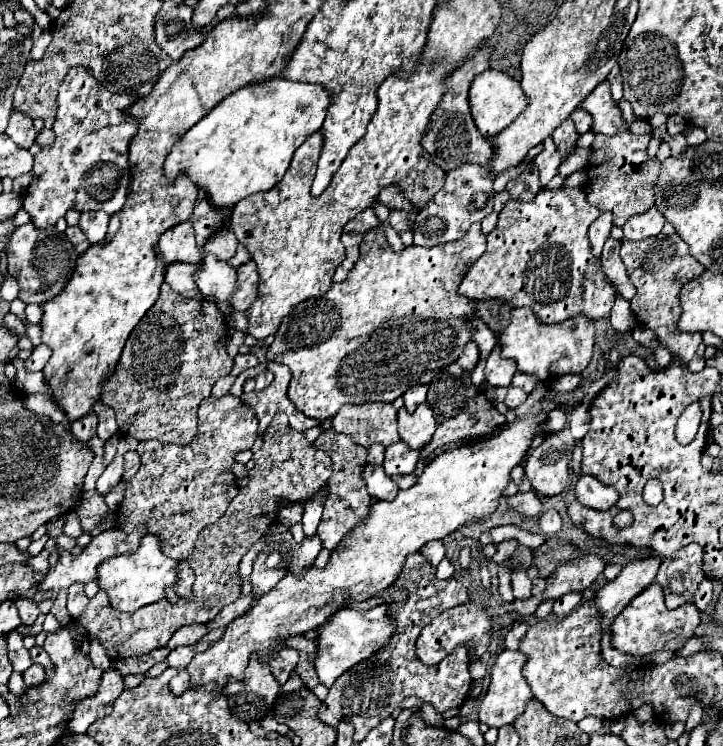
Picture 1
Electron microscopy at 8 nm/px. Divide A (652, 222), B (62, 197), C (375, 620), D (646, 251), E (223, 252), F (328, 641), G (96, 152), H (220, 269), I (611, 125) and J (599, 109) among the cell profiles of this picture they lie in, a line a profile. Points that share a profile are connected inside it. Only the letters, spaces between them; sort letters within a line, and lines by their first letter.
A
B G
C F
D
E
H
I J

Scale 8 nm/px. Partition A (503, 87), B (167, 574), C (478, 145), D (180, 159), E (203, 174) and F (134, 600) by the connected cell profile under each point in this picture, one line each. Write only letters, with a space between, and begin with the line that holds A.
A
B F
C
D E

